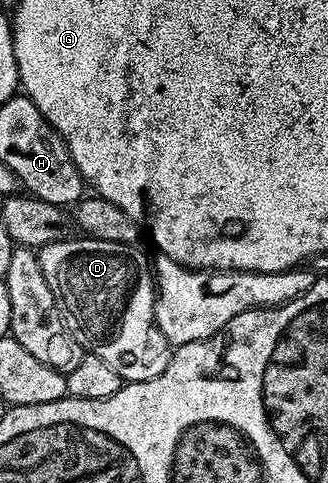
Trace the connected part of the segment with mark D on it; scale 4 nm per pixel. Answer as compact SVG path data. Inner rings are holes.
M67 237L44 245L38 251L44 281L56 297L66 328L76 337L83 352L100 357L120 373L126 383L152 381L168 369L172 344L162 336L154 324L154 277L151 264L137 250L137 246L116 241L100 241L89 237Z

